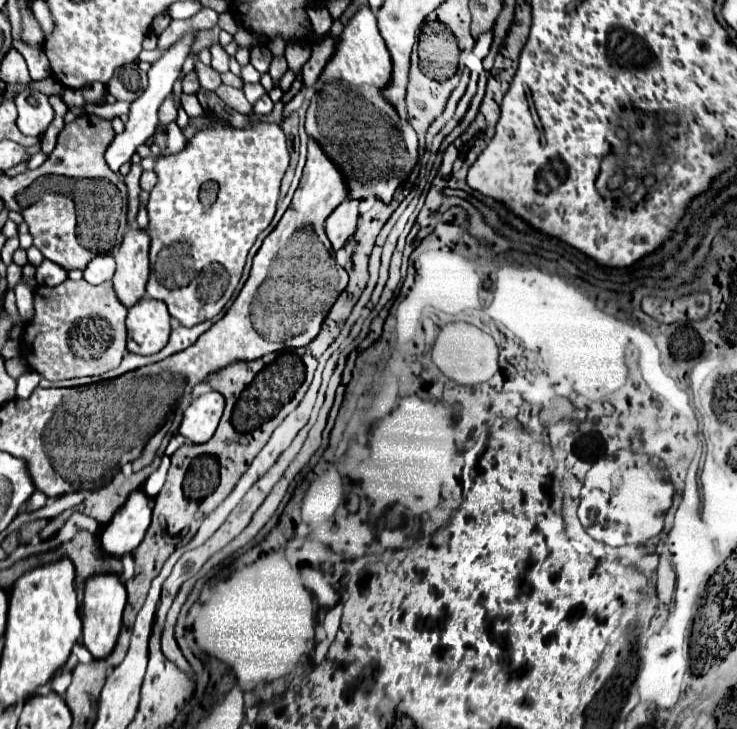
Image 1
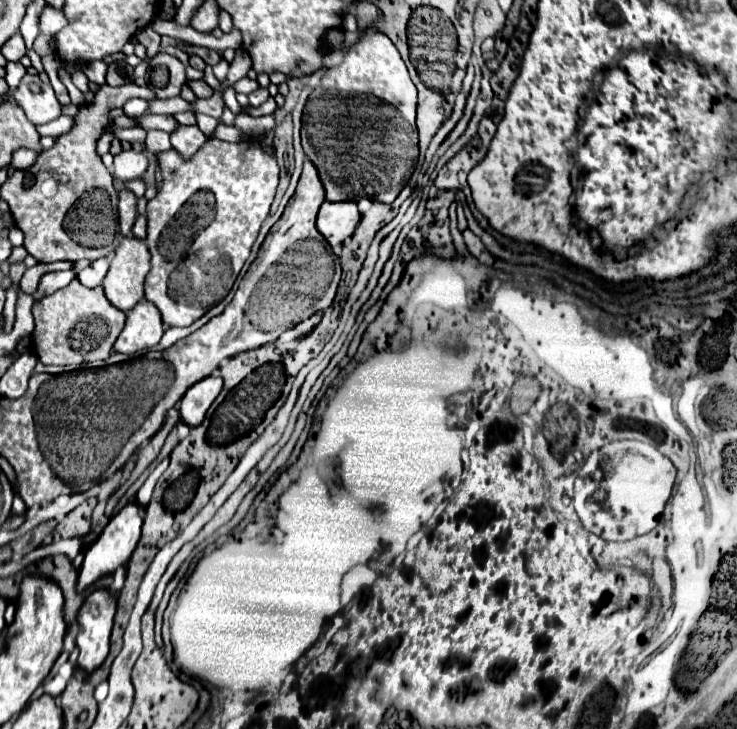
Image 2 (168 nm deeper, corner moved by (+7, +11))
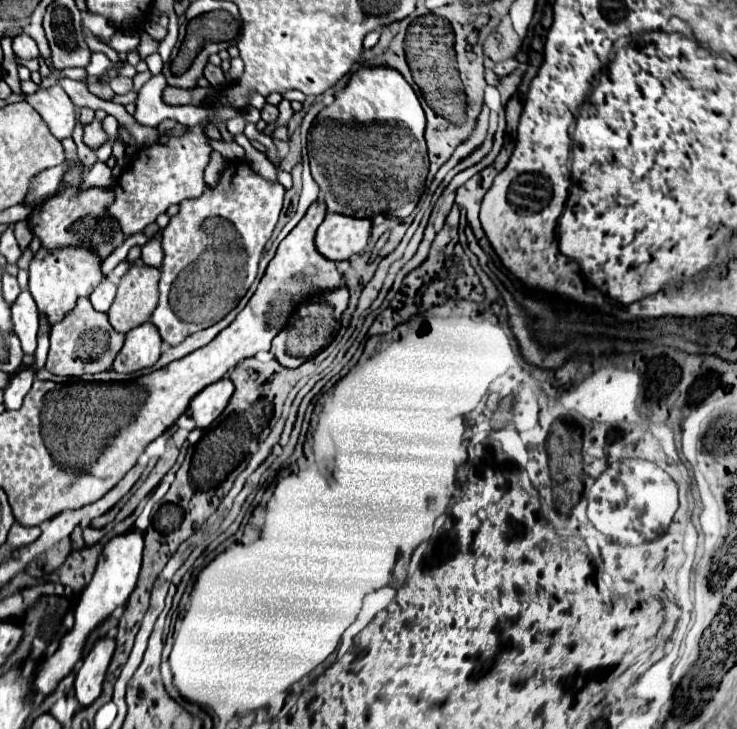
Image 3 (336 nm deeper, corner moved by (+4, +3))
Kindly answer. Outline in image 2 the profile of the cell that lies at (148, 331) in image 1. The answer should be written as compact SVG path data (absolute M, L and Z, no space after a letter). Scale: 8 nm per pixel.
M143 298L137 302L135 308L131 308L125 314L127 314L125 328L115 342L117 352L123 352L123 354L139 352L155 346L161 340L165 326L155 304Z

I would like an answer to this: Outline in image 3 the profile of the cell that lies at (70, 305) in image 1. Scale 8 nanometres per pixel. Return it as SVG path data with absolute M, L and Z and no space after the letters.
M88 298L80 300L76 308L60 322L54 324L50 334L50 352L46 368L58 376L82 376L112 370L112 362L124 344L124 334L116 334L108 316L96 312Z

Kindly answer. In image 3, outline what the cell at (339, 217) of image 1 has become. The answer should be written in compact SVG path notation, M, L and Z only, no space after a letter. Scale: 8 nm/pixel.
M326 214L316 232L316 250L328 260L348 260L360 254L370 238L372 222L368 218L350 218L342 214Z

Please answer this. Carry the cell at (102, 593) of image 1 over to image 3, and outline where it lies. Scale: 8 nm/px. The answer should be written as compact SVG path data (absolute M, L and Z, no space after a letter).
M102 638L94 644L94 648L82 660L82 666L76 672L76 680L74 680L74 692L80 706L86 708L100 696L104 674L112 654L114 654L114 640Z

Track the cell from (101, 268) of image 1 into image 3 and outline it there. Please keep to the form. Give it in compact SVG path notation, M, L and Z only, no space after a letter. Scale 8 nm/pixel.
M108 278L108 280L104 280L104 284L100 284L100 288L96 288L96 292L92 292L90 302L92 302L94 310L106 314L106 312L110 310L112 302L114 302L114 296L116 296L116 286L114 286L114 282Z

